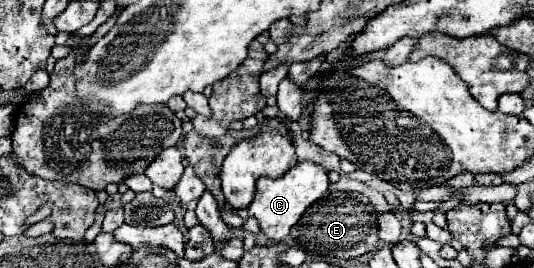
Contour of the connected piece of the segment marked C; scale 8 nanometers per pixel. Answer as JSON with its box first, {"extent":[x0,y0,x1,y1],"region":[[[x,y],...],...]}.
{"extent":[248,161,328,241],"region":[[[308,161],[298,163],[290,171],[284,173],[280,179],[260,177],[256,183],[256,197],[248,207],[248,215],[254,217],[262,229],[262,233],[272,241],[284,241],[290,229],[298,223],[302,213],[318,201],[328,191],[328,175],[326,169]]]}

